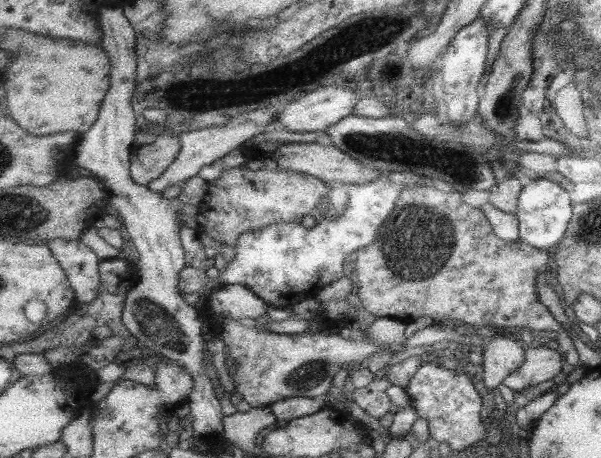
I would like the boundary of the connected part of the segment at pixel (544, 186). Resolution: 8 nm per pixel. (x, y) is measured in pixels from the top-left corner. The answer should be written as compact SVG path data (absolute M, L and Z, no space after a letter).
M544 176L528 182L519 192L517 208L514 212L518 220L518 241L539 250L546 250L561 241L567 223L571 218L571 205L569 194L563 187L553 183Z

